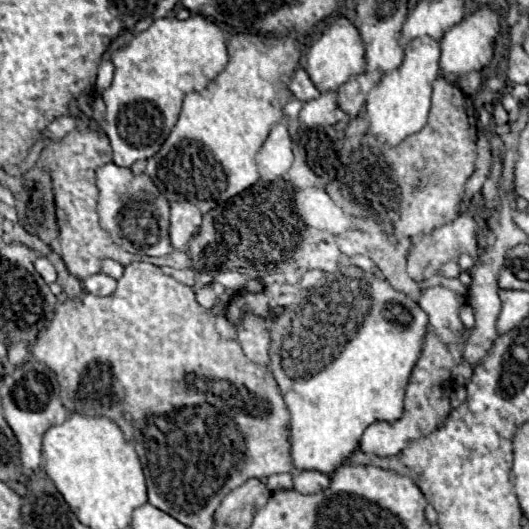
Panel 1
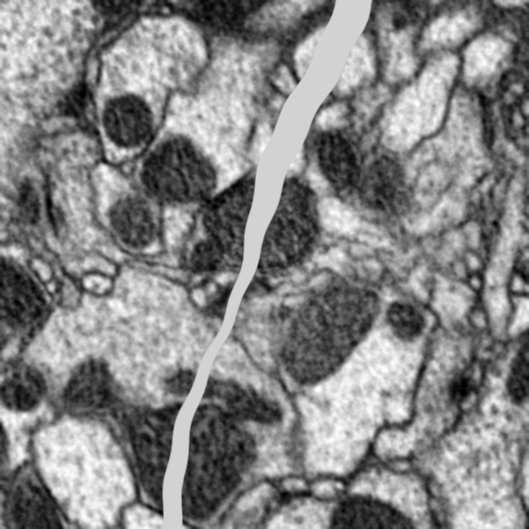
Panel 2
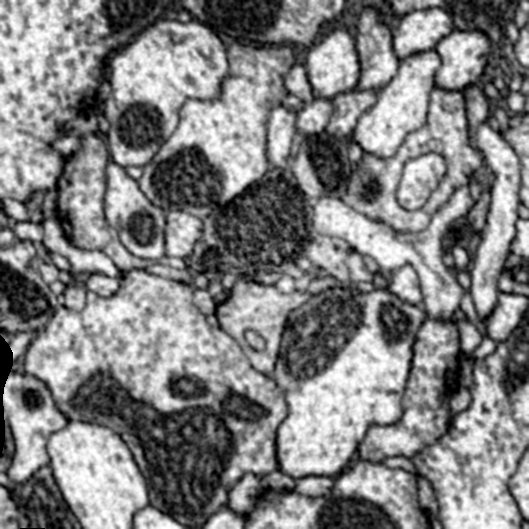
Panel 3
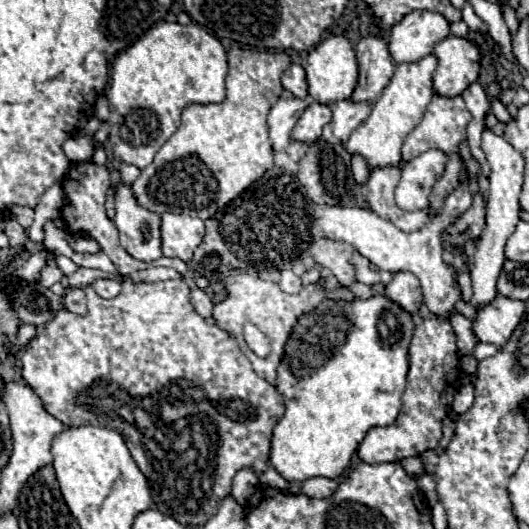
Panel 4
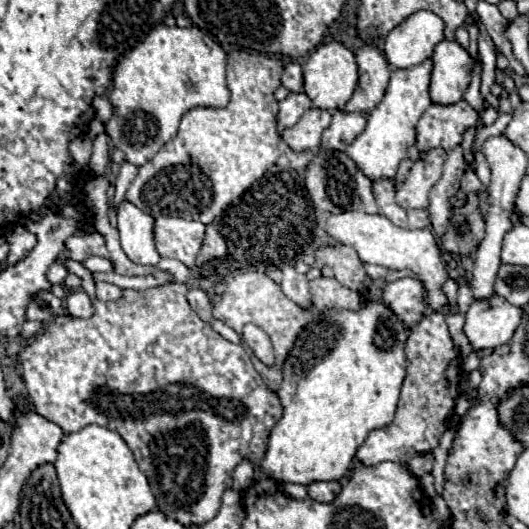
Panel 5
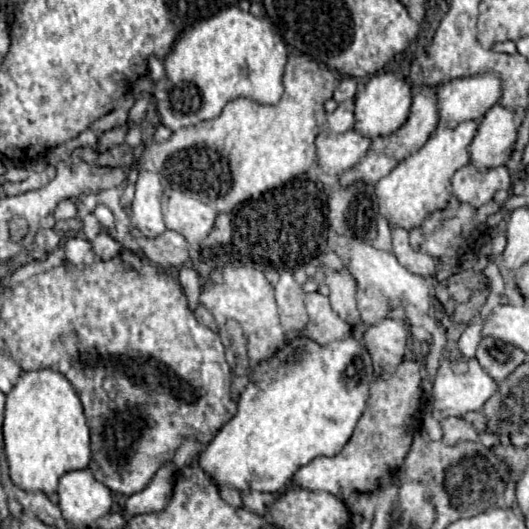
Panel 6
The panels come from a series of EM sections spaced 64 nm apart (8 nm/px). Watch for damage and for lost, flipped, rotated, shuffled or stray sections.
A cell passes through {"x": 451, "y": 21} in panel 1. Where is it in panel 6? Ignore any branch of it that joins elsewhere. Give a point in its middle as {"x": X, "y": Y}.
{"x": 458, "y": 101}

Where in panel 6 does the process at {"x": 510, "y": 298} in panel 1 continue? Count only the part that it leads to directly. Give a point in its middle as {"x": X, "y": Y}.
{"x": 460, "y": 386}

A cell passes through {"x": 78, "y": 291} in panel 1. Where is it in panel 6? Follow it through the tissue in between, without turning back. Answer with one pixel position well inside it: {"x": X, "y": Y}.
{"x": 80, "y": 256}

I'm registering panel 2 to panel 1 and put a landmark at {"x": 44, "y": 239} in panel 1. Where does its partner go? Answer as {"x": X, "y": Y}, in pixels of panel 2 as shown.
{"x": 39, "y": 238}

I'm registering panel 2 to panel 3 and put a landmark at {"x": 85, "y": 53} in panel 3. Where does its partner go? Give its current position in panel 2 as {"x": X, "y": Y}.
{"x": 72, "y": 50}

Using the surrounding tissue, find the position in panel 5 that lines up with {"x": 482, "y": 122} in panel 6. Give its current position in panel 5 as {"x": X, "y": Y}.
{"x": 431, "y": 65}

